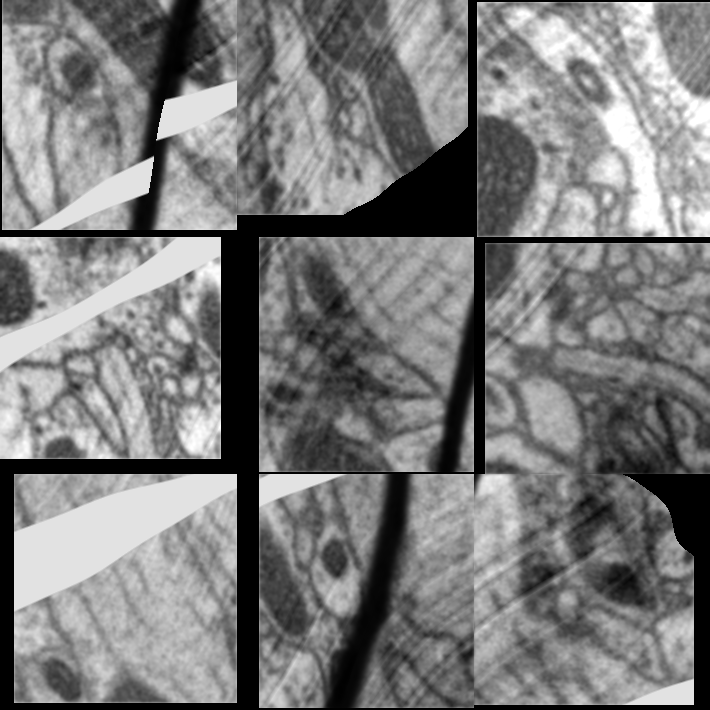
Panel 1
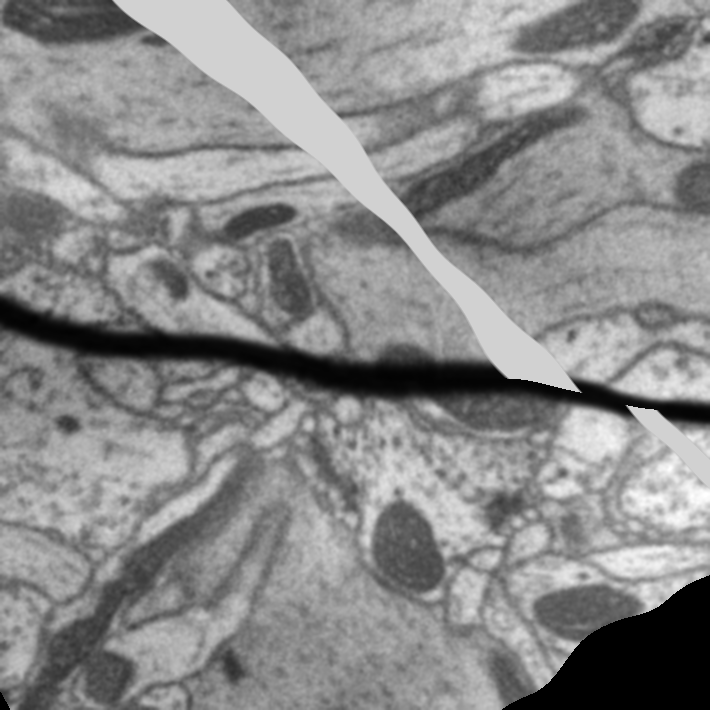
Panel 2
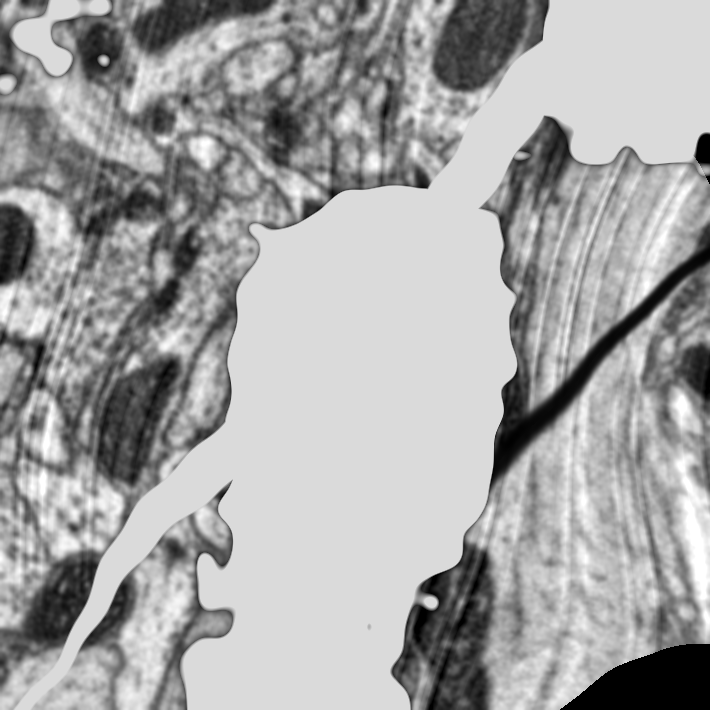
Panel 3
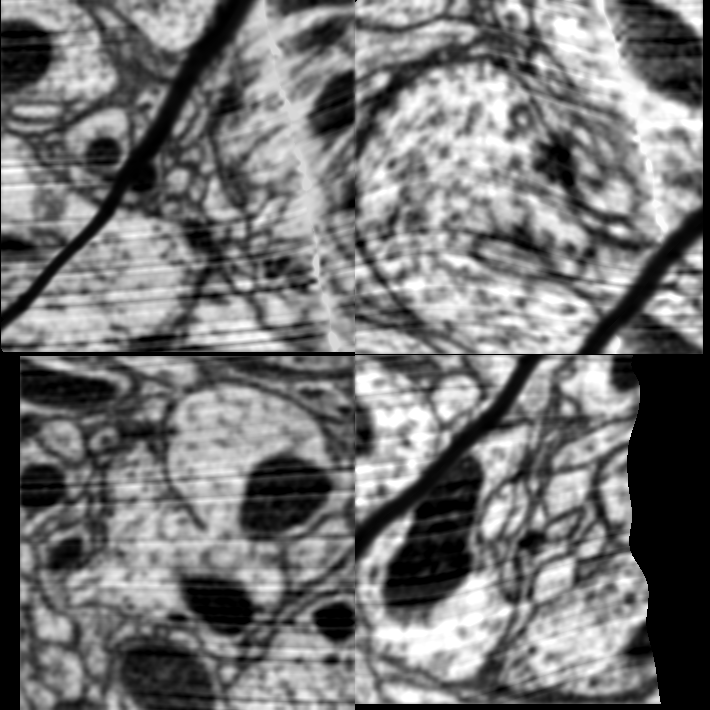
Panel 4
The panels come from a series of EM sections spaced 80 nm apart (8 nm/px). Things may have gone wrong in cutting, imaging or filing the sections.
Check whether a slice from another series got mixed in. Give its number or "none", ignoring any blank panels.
4

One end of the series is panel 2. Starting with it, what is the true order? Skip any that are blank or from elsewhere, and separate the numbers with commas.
2, 3, 1

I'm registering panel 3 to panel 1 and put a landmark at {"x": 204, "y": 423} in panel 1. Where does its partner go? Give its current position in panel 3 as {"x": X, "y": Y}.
{"x": 44, "y": 479}

